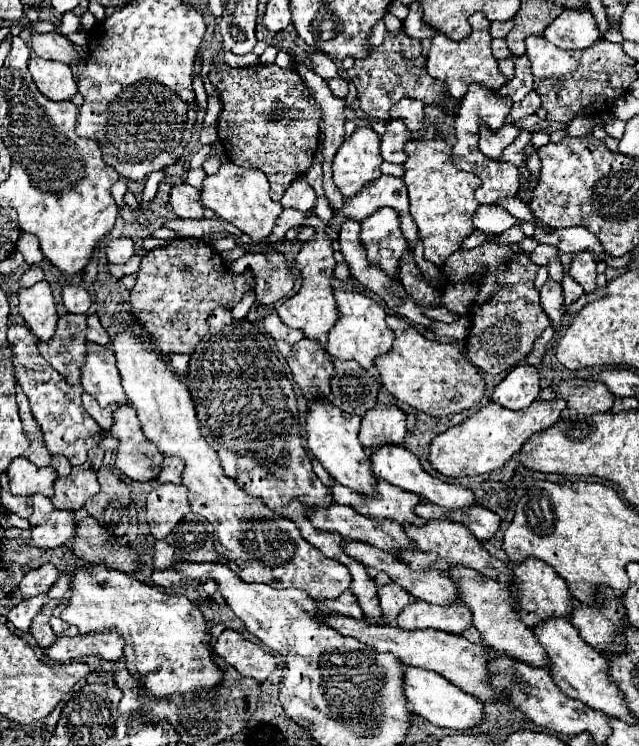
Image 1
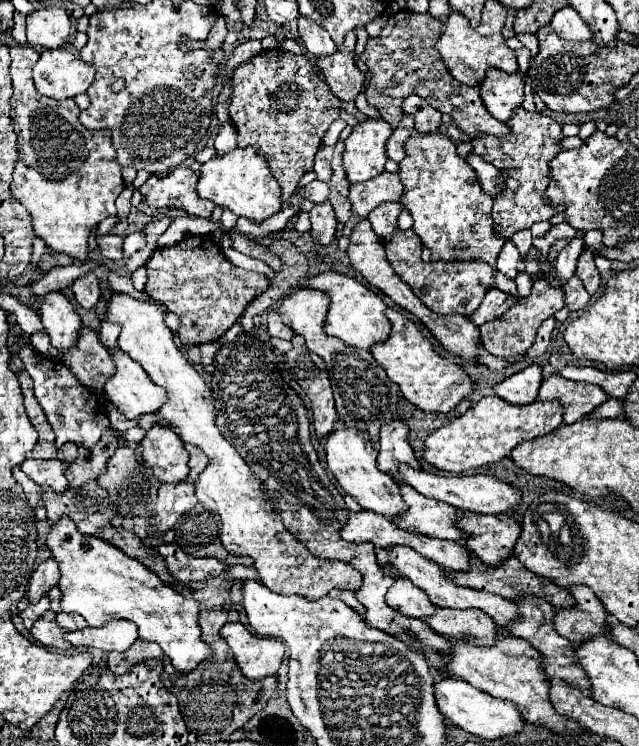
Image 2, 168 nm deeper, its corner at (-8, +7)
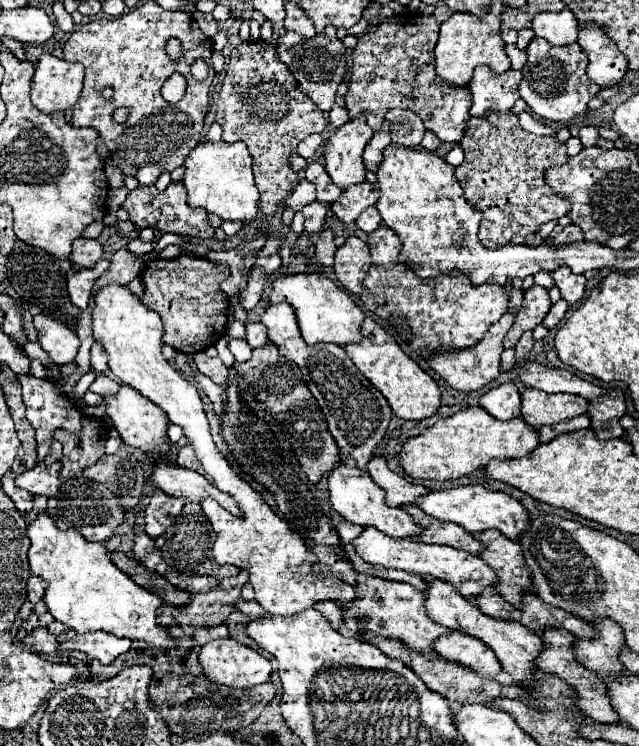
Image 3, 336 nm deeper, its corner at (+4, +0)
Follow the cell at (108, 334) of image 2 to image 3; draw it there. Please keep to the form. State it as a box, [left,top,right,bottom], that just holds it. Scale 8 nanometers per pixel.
[90,340,108,374]

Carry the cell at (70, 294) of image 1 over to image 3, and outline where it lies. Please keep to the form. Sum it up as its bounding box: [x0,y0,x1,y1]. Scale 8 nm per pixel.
[68,258,110,310]

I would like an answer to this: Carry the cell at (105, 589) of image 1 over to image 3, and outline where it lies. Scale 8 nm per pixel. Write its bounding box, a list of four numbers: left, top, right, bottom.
[26,512,176,648]

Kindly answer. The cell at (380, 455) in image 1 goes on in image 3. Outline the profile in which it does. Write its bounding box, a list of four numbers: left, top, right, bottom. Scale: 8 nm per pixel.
[416,484,530,540]

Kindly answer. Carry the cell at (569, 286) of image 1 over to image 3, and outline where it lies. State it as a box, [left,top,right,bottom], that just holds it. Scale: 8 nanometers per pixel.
[542,298,570,328]

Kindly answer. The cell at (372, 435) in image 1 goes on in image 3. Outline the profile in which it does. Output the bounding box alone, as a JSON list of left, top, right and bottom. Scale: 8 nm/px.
[368,456,428,506]

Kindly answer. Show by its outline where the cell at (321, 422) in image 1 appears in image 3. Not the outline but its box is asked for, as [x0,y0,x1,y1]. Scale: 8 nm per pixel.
[328,460,420,538]

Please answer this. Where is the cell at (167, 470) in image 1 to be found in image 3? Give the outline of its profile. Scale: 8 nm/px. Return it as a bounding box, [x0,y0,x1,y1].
[176,446,204,474]

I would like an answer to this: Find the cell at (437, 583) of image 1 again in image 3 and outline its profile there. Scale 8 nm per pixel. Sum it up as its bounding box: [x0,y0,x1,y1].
[424,578,540,686]

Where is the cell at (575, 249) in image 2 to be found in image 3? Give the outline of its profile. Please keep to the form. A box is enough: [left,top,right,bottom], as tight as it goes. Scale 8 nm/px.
[552,224,582,246]

